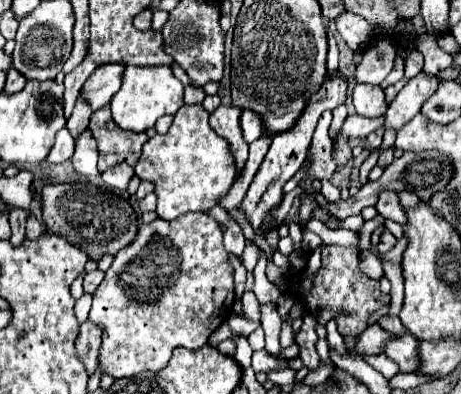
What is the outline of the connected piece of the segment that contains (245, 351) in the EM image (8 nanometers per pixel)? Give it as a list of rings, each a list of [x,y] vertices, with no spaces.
[[[237,336],[234,339],[236,344],[236,352],[234,359],[241,365],[242,368],[251,366],[252,349],[244,336]]]

